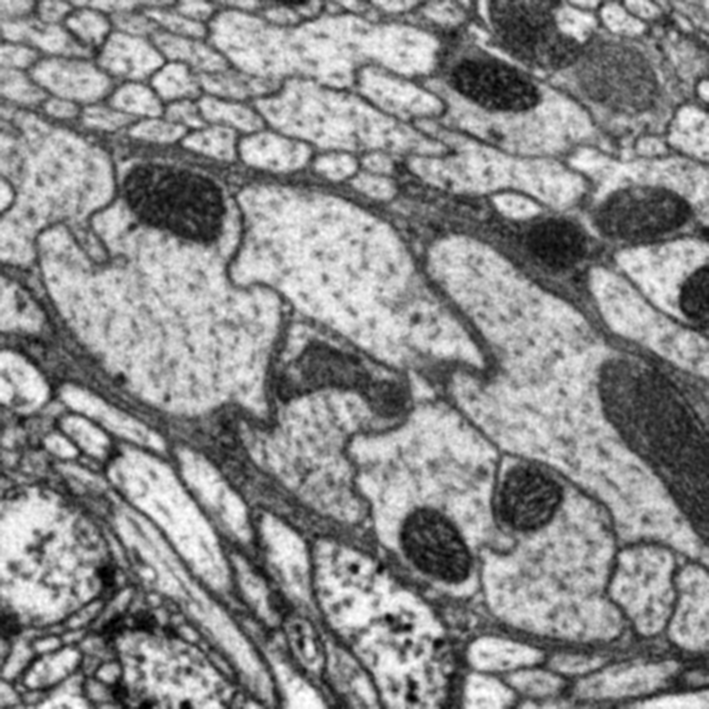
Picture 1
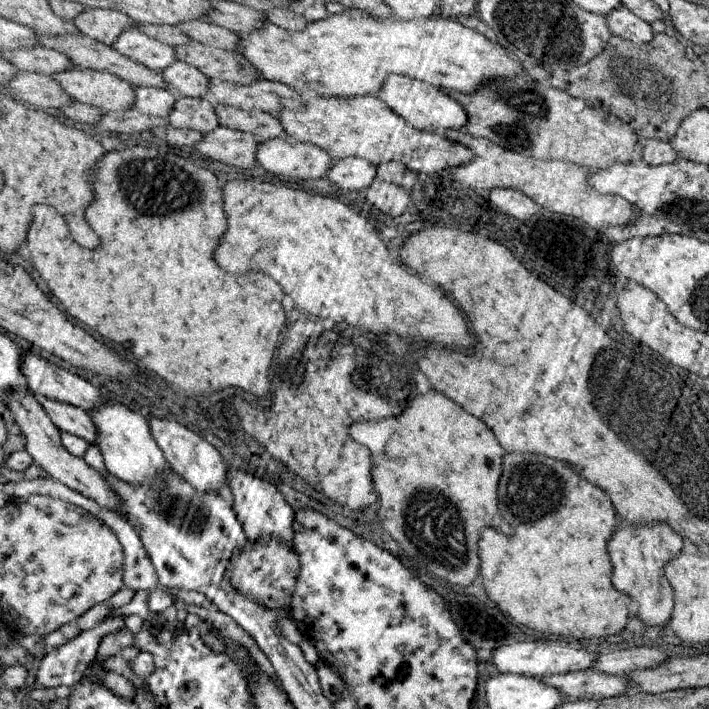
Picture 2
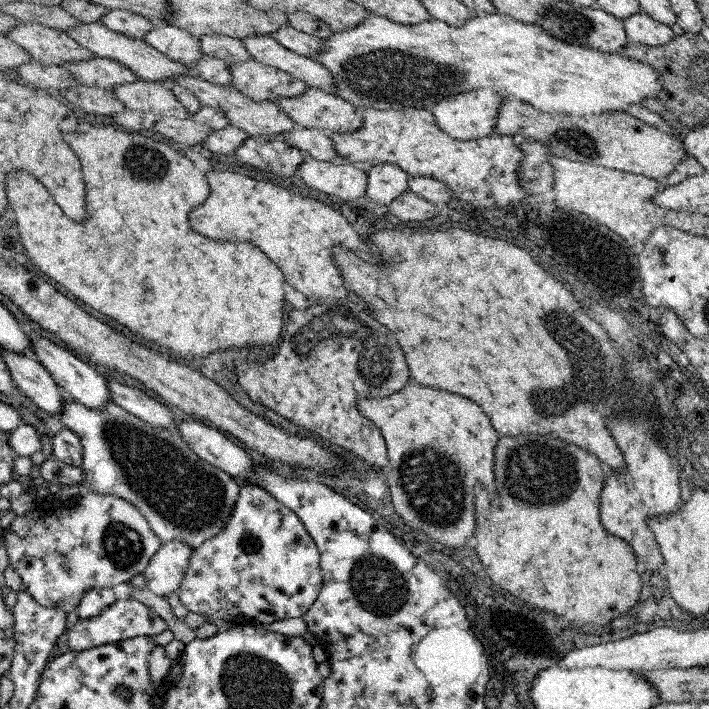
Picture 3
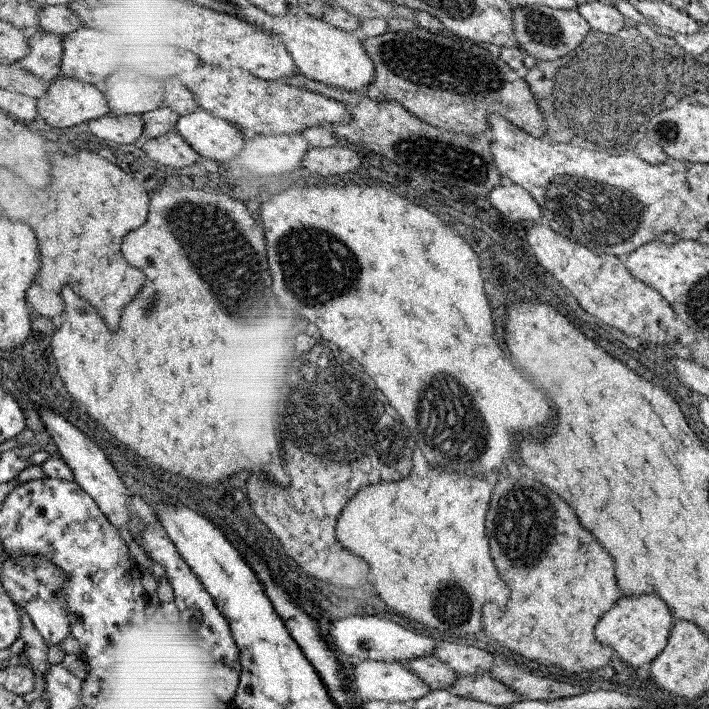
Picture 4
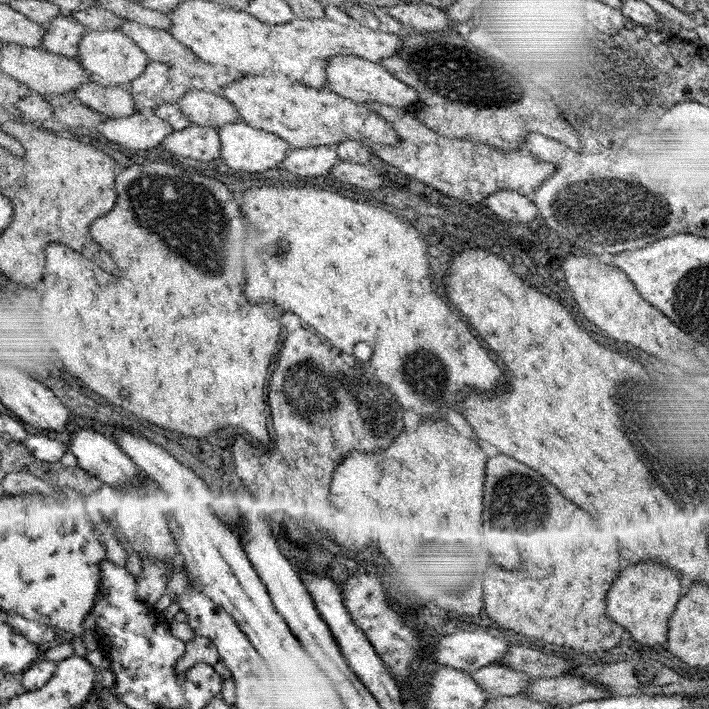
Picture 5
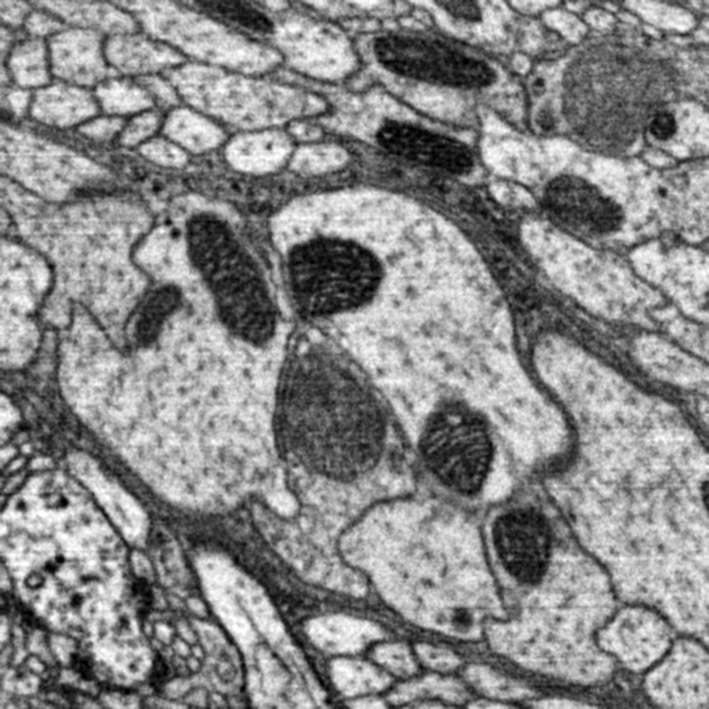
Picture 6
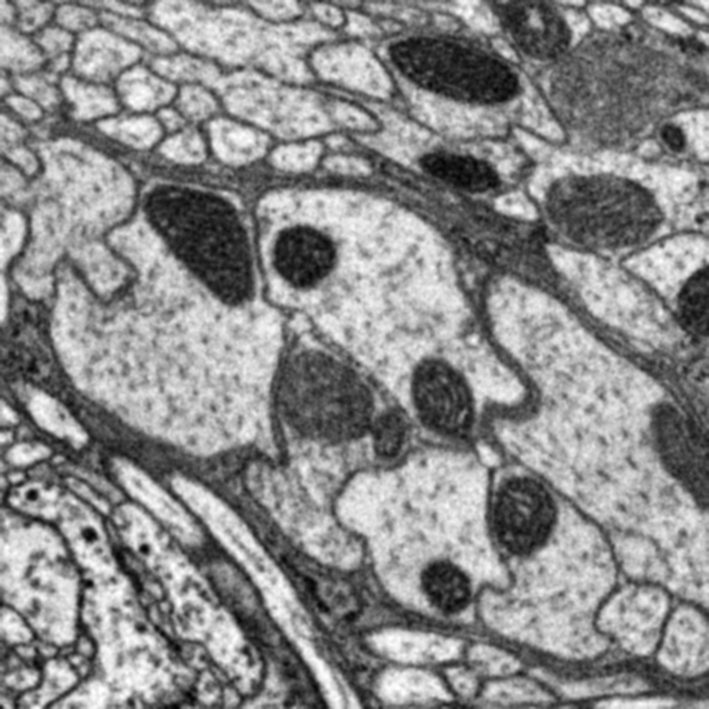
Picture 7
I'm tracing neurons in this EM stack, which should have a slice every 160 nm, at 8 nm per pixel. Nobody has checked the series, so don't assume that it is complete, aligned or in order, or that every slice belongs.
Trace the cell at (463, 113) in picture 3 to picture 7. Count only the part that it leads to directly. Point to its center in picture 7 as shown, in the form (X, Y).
(353, 66)

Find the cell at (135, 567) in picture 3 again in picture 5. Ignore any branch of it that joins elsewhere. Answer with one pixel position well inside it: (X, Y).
(38, 558)

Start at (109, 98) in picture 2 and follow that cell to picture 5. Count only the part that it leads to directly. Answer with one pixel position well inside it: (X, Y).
(45, 73)

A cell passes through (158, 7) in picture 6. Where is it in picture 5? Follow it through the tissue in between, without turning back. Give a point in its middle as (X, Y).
(221, 36)

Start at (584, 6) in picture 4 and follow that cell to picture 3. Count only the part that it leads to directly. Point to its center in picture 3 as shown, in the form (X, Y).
(642, 28)

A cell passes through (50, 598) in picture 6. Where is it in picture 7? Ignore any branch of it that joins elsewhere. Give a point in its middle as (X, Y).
(136, 668)

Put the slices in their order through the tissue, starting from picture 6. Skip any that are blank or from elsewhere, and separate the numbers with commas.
6, 4, 7, 5, 1, 2, 3

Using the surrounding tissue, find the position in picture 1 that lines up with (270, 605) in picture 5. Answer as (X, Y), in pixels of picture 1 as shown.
(264, 605)

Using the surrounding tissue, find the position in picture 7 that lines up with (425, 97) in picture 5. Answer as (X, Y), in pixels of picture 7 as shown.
(431, 97)

